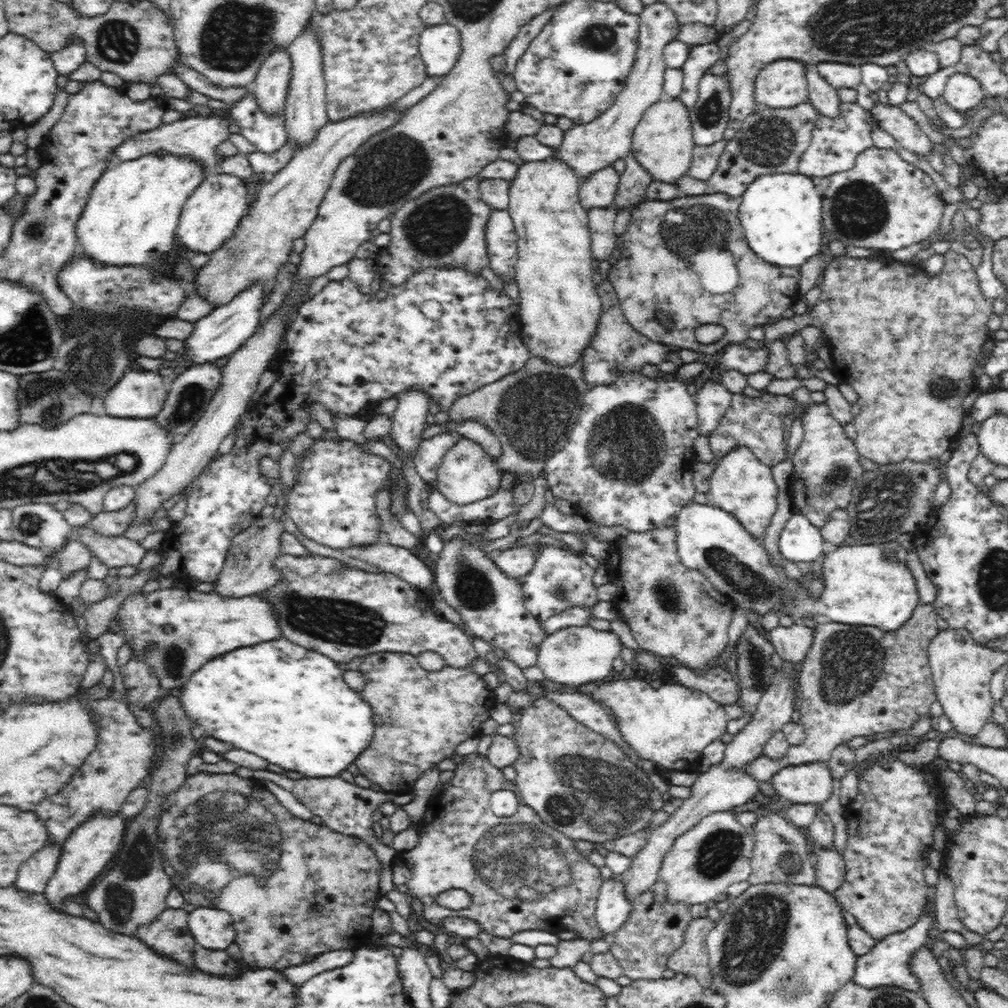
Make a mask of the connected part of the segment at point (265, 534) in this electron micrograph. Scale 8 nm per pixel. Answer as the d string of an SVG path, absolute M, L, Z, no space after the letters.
M270 516L258 518L244 532L237 534L232 539L231 548L227 550L223 569L212 583L211 592L218 593L224 598L242 598L242 596L259 594L278 582L281 573L273 568L273 562L277 555L282 554L280 537L285 532L282 520Z

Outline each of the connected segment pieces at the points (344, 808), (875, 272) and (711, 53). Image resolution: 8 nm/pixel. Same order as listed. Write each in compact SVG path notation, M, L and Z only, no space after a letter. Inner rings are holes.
M220 761L216 764L203 763L196 768L196 773L194 774L204 774L204 773L235 773L236 776L240 778L252 778L252 780L260 780L262 782L270 781L274 784L286 789L288 792L294 795L294 798L307 806L314 816L320 816L323 820L323 824L328 828L346 834L348 836L356 836L361 838L364 842L367 842L374 853L378 861L381 863L380 868L380 880L379 887L381 896L386 896L392 889L395 888L393 884L393 868L391 862L393 858L398 854L398 852L392 847L389 848L388 845L382 845L380 841L374 838L372 833L372 814L378 810L378 807L384 802L396 802L401 805L410 802L414 794L407 793L400 795L398 793L388 793L388 792L374 792L374 790L359 788L355 784L349 784L342 780L342 778L309 778L303 777L300 780L292 780L292 778L287 778L280 773L275 773L268 771L267 769L254 769L244 766L238 766L235 763L228 761Z
M950 249L943 257L944 266L942 272L930 277L919 265L907 264L895 259L882 262L882 260L877 260L875 257L869 259L868 257L834 256L834 259L823 270L819 284L820 297L814 307L808 309L805 314L799 317L795 316L793 318L781 319L772 324L762 326L766 342L784 339L784 337L790 336L807 326L815 326L822 331L833 360L828 367L841 383L849 385L858 395L857 403L860 406L860 411L853 419L857 428L854 439L857 453L860 454L861 457L869 458L872 462L877 462L880 465L899 463L905 460L914 462L925 461L929 458L938 457L942 452L946 452L946 450L952 446L954 440L956 440L962 432L964 416L966 415L966 411L962 408L962 402L960 402L966 395L958 394L958 392L962 392L962 378L974 376L974 369L978 364L977 356L980 355L981 358L985 359L988 354L986 349L984 349L984 343L988 341L986 323L988 323L990 317L994 314L993 302L984 297L980 289L978 273L976 273L976 270L974 270L964 255L958 254ZM942 386L944 386L944 388L946 388L946 386L952 388L954 394L948 396L948 398L942 398L942 394L936 392L936 390L942 390Z
M704 44L704 46L689 47L689 57L681 66L684 73L683 90L676 97L688 109L694 108L699 99L699 82L702 72L718 62L718 46Z

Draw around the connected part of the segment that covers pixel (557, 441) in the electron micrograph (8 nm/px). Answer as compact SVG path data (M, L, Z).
M530 357L519 372L498 382L460 397L447 411L448 419L427 426L423 438L446 433L454 425L467 420L478 421L498 437L502 452L495 456L502 472L528 472L533 477L544 468L546 461L568 441L569 431L576 424L577 414L584 406L584 394L590 389L583 380L583 360L569 367L556 367L538 357Z

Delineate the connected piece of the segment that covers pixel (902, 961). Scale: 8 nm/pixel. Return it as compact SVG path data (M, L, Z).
M921 915L918 922L907 928L904 932L894 933L876 942L876 946L872 946L872 950L868 950L866 954L857 956L856 968L852 981L859 983L860 986L867 988L876 988L890 985L893 987L903 988L914 992L918 991L918 979L910 973L908 969L908 960L910 954L928 943L928 932L932 928L932 919Z

